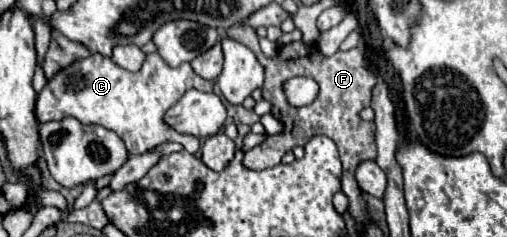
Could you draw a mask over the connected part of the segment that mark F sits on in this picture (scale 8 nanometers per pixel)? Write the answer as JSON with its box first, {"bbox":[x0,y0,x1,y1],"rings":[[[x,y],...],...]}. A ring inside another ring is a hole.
{"bbox":[227,24,377,220],"rings":[[[247,24],[231,26],[227,30],[227,36],[241,42],[241,44],[245,44],[247,48],[251,48],[253,54],[257,56],[257,60],[261,62],[261,66],[265,68],[263,98],[273,104],[271,114],[283,124],[281,134],[269,136],[263,144],[259,144],[255,148],[251,148],[249,152],[245,152],[243,166],[251,168],[251,170],[263,170],[263,168],[277,166],[281,162],[283,154],[287,150],[293,150],[293,146],[303,146],[307,140],[311,140],[317,134],[329,136],[339,148],[342,164],[341,185],[342,191],[349,198],[349,210],[357,220],[365,220],[365,214],[363,214],[365,204],[363,204],[357,180],[353,176],[359,162],[373,160],[377,156],[377,152],[375,152],[375,124],[365,122],[359,116],[359,110],[363,110],[363,108],[367,108],[371,104],[371,92],[373,92],[373,88],[377,84],[377,76],[367,64],[365,48],[359,46],[355,50],[337,52],[331,58],[323,58],[317,52],[315,46],[303,46],[301,42],[291,42],[287,46],[281,46],[279,56],[275,60],[271,60],[271,58],[263,56],[261,48],[259,48],[259,38],[257,38],[257,34],[255,34],[255,30],[251,26],[247,26]],[[295,76],[307,76],[307,78],[313,78],[319,84],[319,94],[317,94],[315,102],[311,102],[309,106],[295,108],[285,98],[283,84],[289,78],[295,78]]]}

